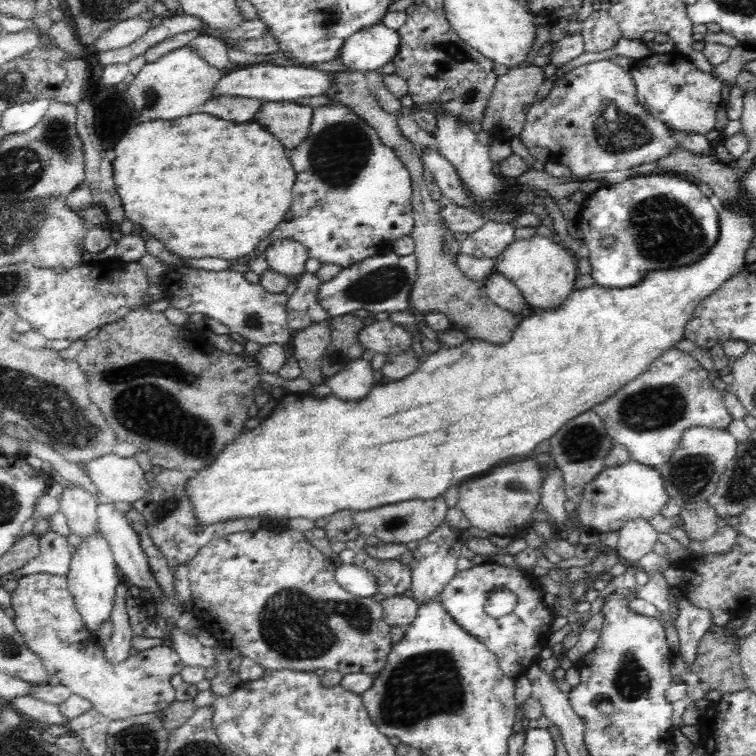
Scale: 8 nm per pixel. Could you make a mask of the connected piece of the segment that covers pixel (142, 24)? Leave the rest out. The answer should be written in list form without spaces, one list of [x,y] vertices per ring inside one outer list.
[[[140,17],[124,19],[109,26],[93,42],[99,52],[124,48],[136,42],[150,28],[149,21]]]

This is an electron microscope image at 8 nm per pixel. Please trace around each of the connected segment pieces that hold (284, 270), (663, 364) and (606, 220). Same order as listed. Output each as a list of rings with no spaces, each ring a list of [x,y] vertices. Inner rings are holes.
[[[288,238],[277,239],[270,244],[265,253],[269,268],[272,269],[274,273],[282,274],[284,277],[289,278],[300,278],[306,272],[304,264],[306,264],[306,261],[309,259],[309,255],[305,247],[300,245],[300,242]]]
[[[674,347],[660,354],[638,378],[628,382],[626,386],[617,390],[610,398],[604,399],[604,402],[597,404],[593,409],[601,416],[606,432],[614,444],[624,446],[632,461],[659,468],[670,460],[672,453],[679,445],[680,436],[688,428],[704,426],[712,429],[727,429],[731,424],[733,418],[724,405],[722,392],[713,388],[712,381],[708,371],[698,363],[696,358]]]
[[[644,170],[642,174],[615,184],[603,184],[588,196],[582,212],[575,221],[582,230],[584,246],[590,250],[592,278],[603,289],[628,289],[642,283],[648,270],[668,270],[694,264],[706,257],[719,238],[719,214],[711,199],[693,180],[655,170]],[[608,236],[614,236],[616,244],[604,248],[600,242]]]

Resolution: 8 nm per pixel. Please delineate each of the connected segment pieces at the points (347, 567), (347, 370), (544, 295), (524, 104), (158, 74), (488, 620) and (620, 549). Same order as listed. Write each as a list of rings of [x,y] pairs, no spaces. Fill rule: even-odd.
[[[342,563],[335,568],[334,575],[344,590],[358,598],[372,597],[378,591],[376,579],[372,574],[354,563]]]
[[[362,358],[348,362],[342,370],[326,378],[331,394],[348,401],[363,399],[374,386],[374,368]]]
[[[532,236],[526,240],[512,240],[501,254],[497,255],[495,262],[495,272],[514,284],[524,295],[525,302],[528,304],[531,313],[540,313],[549,308],[559,307],[564,299],[572,294],[575,289],[576,279],[579,277],[579,268],[577,258],[574,254],[564,248],[559,242],[555,242],[552,238],[546,236]]]
[[[524,64],[512,67],[506,74],[498,75],[494,90],[491,92],[487,109],[481,121],[482,130],[485,130],[493,139],[499,141],[511,140],[519,136],[529,108],[536,100],[536,92],[544,82],[544,70],[534,64]]]
[[[186,45],[168,52],[156,62],[146,63],[127,85],[127,94],[146,120],[172,120],[202,110],[223,73]]]
[[[488,561],[473,565],[468,570],[459,570],[444,586],[438,599],[458,626],[487,646],[489,652],[497,658],[501,671],[507,677],[517,680],[536,662],[552,633],[550,627],[554,620],[553,610],[543,603],[547,587],[546,581],[536,578],[530,572],[524,573],[520,568]],[[500,590],[516,594],[517,603],[510,614],[494,619],[486,613],[484,606],[490,595]]]
[[[644,518],[626,522],[618,532],[619,538],[615,550],[625,564],[636,564],[645,554],[652,551],[659,533],[655,524]]]

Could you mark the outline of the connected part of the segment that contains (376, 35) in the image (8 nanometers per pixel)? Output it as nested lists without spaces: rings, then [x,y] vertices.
[[[384,23],[368,26],[344,42],[340,62],[354,71],[377,71],[398,54],[400,35]]]

